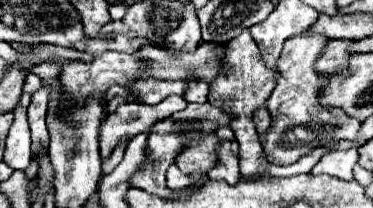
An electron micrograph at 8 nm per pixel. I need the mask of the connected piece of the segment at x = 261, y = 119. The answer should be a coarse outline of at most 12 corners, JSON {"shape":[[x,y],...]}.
{"shape":[[259,107],[253,115],[257,133],[263,133],[271,125],[269,111]]}

